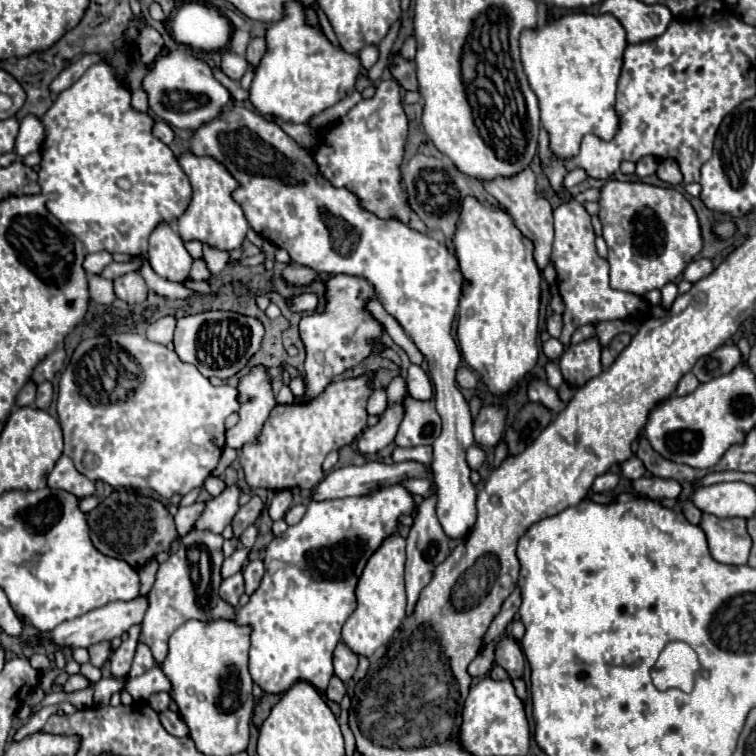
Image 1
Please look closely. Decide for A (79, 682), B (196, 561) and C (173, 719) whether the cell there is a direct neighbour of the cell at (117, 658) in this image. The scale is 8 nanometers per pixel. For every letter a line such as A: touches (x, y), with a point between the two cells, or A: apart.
A: apart
B: touches (139, 632)
C: apart

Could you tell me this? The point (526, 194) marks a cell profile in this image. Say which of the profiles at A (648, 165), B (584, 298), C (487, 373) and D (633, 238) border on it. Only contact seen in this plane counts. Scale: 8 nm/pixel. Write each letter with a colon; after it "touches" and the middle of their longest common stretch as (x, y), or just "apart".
A: apart
B: touches (553, 236)
C: touches (525, 237)
D: apart

